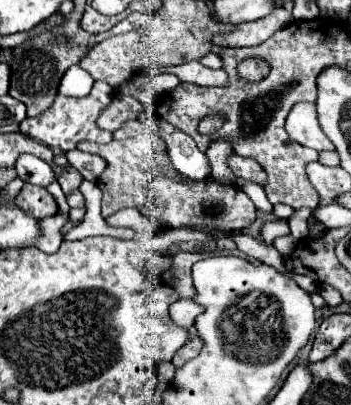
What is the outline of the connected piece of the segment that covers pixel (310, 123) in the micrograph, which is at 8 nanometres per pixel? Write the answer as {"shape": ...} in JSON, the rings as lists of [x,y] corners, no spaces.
{"shape":[[[299,102],[289,118],[287,118],[287,134],[307,146],[307,148],[313,148],[313,150],[335,150],[333,142],[325,136],[325,132],[321,130],[319,126],[319,120],[317,120],[317,110],[315,110],[315,104],[309,104],[309,102]]]}

